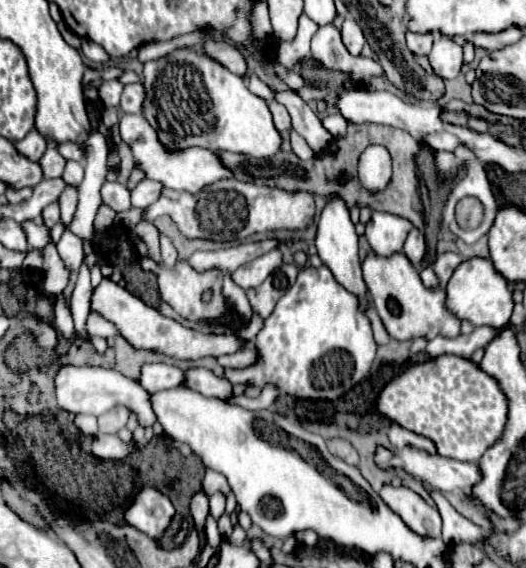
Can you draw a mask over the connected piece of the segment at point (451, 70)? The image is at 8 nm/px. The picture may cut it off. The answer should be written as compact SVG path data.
M435 35L433 49L429 53L429 63L437 77L455 79L463 65L463 49L453 39Z

